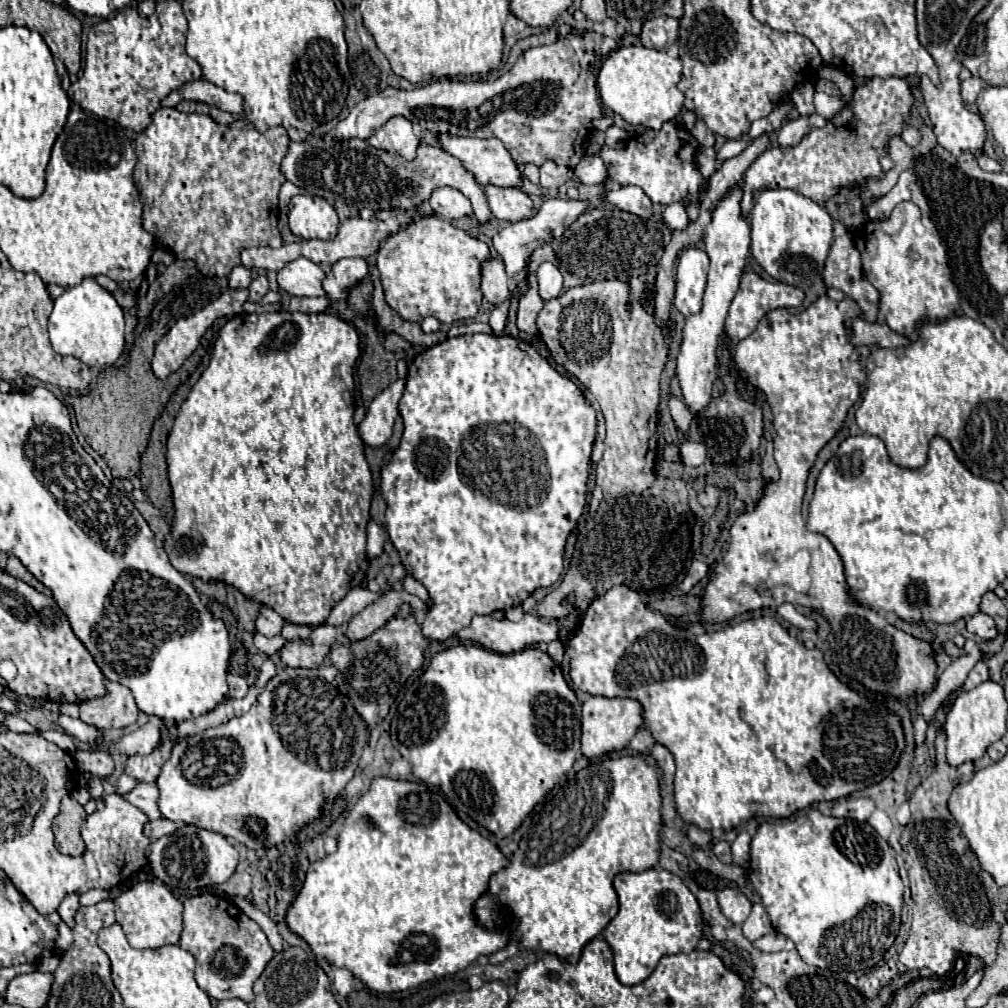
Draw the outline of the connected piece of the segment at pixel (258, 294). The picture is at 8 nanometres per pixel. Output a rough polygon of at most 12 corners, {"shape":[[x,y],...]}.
{"shape":[[258,274],[248,286],[250,300],[258,302],[268,292],[266,274]]}

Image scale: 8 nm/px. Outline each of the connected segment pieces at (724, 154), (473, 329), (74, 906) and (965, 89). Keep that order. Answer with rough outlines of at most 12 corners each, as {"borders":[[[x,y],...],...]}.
{"borders":[[[743,139],[727,140],[718,151],[721,161],[739,155],[749,143]],[[454,324],[448,336],[492,334],[488,324]],[[68,894],[62,900],[58,914],[68,928],[74,928],[78,894]],[[980,78],[962,82],[962,98],[974,104],[978,92],[986,84]]]}

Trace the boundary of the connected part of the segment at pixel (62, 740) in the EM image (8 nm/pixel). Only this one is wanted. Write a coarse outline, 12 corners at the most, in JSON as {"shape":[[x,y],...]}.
{"shape":[[36,730],[36,736],[60,746],[70,756],[74,740],[60,730]]}

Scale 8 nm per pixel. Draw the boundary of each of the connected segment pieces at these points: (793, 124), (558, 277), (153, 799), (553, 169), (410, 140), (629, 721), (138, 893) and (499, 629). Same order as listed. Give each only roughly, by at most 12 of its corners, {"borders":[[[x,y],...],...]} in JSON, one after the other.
{"borders":[[[820,114],[798,116],[782,124],[780,146],[796,146],[812,128],[824,126]],[[542,262],[536,278],[542,300],[562,294],[562,274]],[[138,784],[124,794],[150,820],[162,818],[158,786]],[[540,166],[540,186],[558,188],[574,178],[572,168]],[[404,116],[390,118],[368,142],[406,160],[416,156],[418,136]],[[634,698],[582,704],[582,754],[622,750],[644,724]],[[158,880],[116,898],[130,946],[178,944],[182,902]],[[474,616],[460,638],[518,652],[558,638],[554,620]]]}

